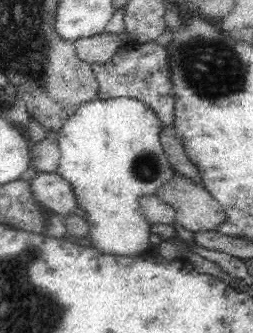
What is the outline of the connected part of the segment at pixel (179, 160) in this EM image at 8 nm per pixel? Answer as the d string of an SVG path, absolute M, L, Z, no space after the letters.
M164 127L160 135L160 140L162 140L162 147L174 171L180 176L190 180L192 183L203 186L200 170L198 170L194 162L188 158L188 154L186 154L186 150L184 150L180 139L171 135L168 127Z

